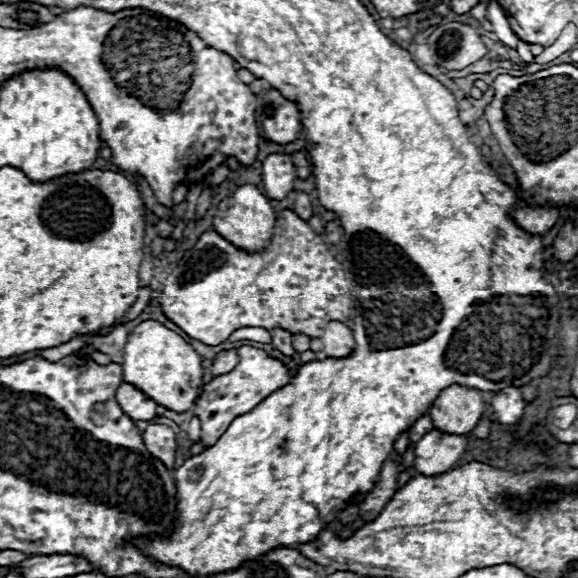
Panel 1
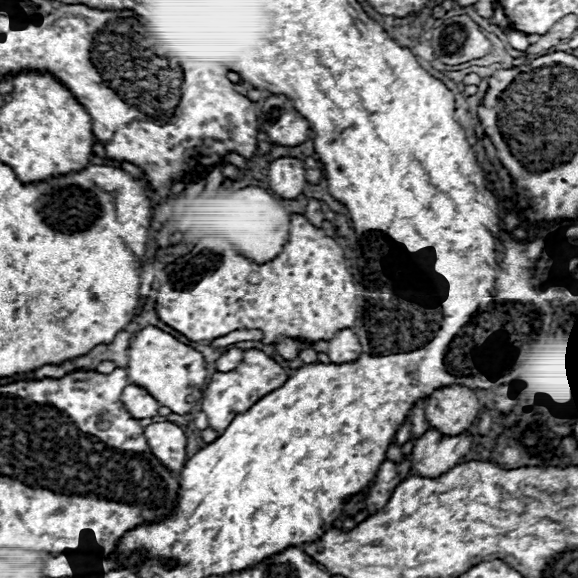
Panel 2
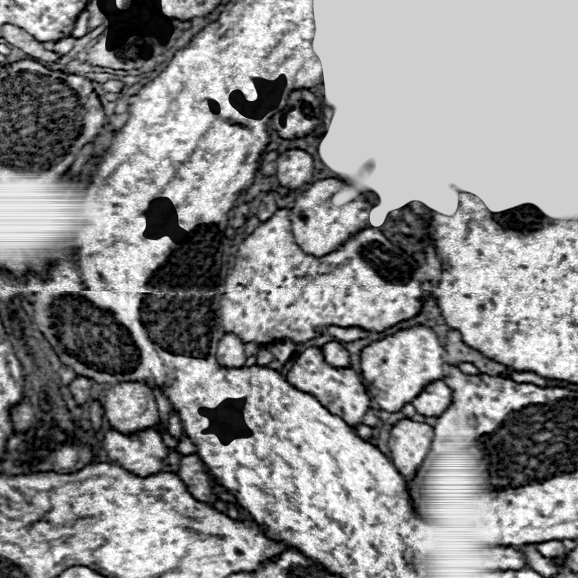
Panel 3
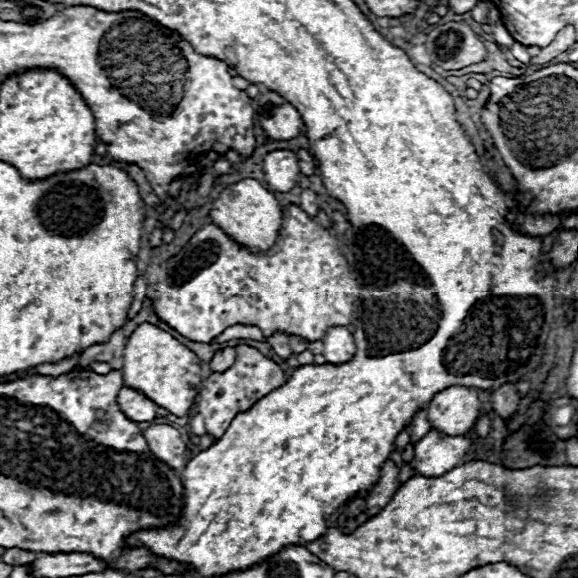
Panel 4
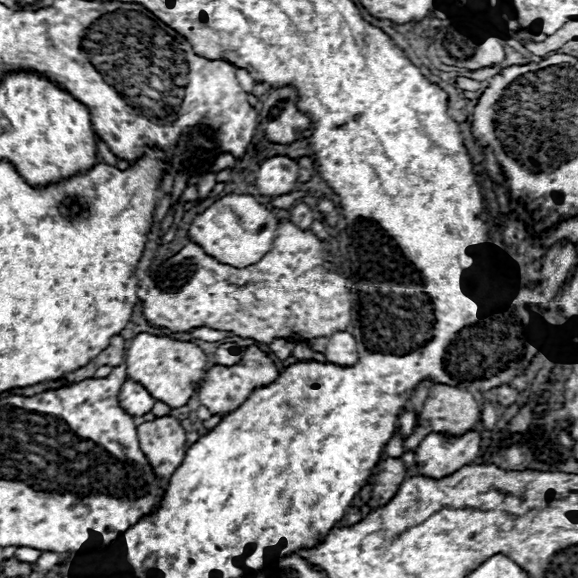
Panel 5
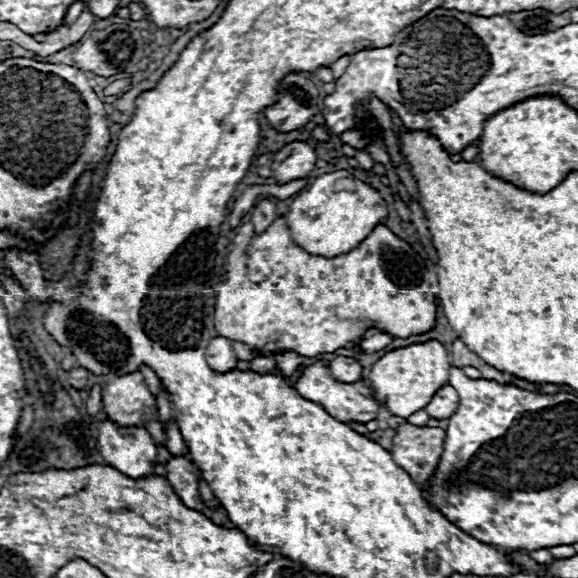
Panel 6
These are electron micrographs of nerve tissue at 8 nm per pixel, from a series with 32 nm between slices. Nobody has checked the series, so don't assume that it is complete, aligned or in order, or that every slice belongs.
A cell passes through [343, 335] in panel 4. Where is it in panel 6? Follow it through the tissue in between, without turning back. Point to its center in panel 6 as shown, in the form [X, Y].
[220, 356]

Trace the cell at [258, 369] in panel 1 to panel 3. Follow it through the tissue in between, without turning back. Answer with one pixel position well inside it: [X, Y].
[343, 393]

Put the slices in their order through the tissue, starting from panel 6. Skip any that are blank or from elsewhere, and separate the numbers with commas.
6, 5, 3, 2, 4, 1

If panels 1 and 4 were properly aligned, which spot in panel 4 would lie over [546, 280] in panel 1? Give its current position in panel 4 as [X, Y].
[546, 282]

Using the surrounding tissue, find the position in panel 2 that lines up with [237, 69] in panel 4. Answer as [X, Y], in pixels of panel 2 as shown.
[237, 74]

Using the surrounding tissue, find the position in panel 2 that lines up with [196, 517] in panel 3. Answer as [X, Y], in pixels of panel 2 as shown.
[384, 525]

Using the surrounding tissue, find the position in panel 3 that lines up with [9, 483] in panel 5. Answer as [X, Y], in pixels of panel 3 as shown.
[567, 476]

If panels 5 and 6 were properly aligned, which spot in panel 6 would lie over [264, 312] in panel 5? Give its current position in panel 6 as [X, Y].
[305, 317]

